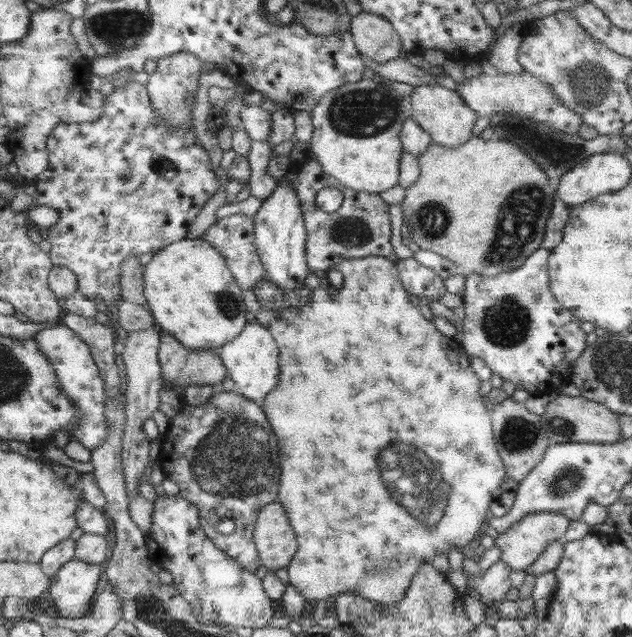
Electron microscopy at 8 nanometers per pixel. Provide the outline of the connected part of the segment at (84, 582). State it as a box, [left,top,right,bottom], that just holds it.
[50,559,101,618]

